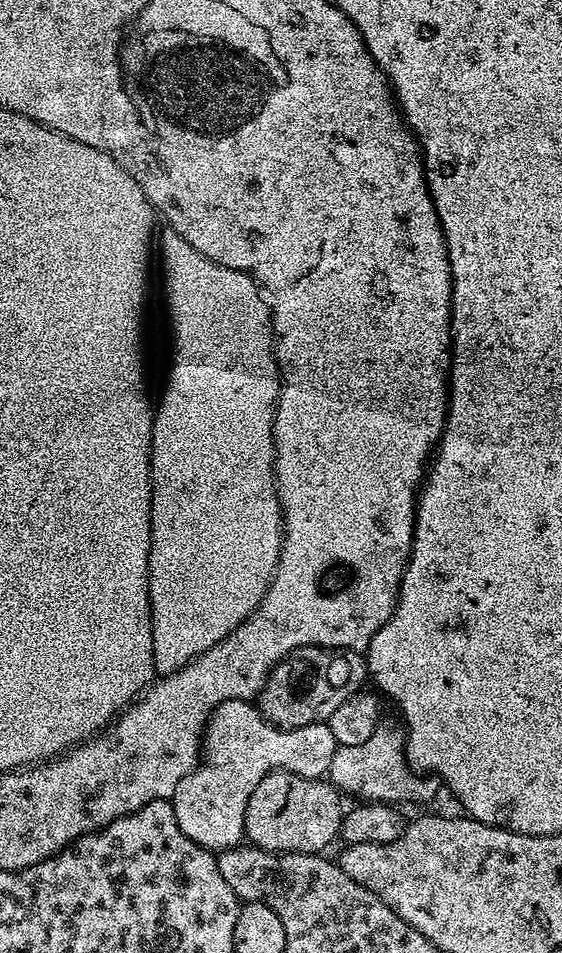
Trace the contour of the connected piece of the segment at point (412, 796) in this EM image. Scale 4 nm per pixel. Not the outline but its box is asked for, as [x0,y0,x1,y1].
[327,726,437,806]

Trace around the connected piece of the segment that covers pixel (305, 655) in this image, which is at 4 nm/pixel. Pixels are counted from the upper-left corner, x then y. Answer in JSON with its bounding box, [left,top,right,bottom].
[258,646,366,730]

